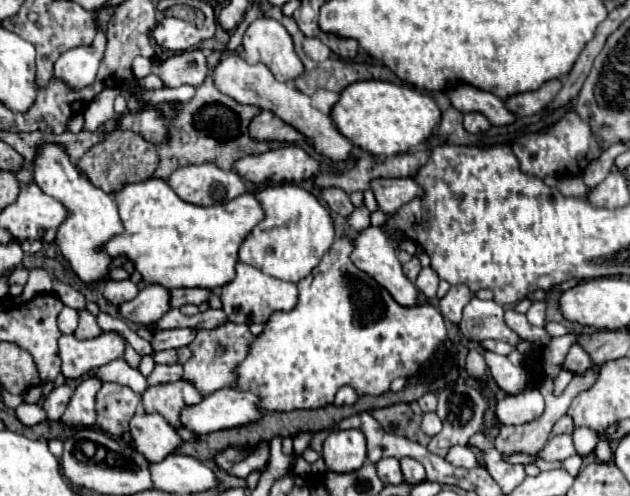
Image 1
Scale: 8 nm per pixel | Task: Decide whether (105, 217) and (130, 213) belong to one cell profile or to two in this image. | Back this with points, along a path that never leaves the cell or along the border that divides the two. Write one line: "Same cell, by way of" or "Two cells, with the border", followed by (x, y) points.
Two cells, with the border (112, 259), (100, 247), (105, 245), (105, 242), (108, 242), (113, 236), (123, 233), (123, 223), (121, 222), (115, 202)

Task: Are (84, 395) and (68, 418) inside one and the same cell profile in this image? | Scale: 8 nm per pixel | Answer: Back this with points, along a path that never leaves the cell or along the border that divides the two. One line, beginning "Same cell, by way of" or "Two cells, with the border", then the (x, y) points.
Same cell, by way of (76, 402)

